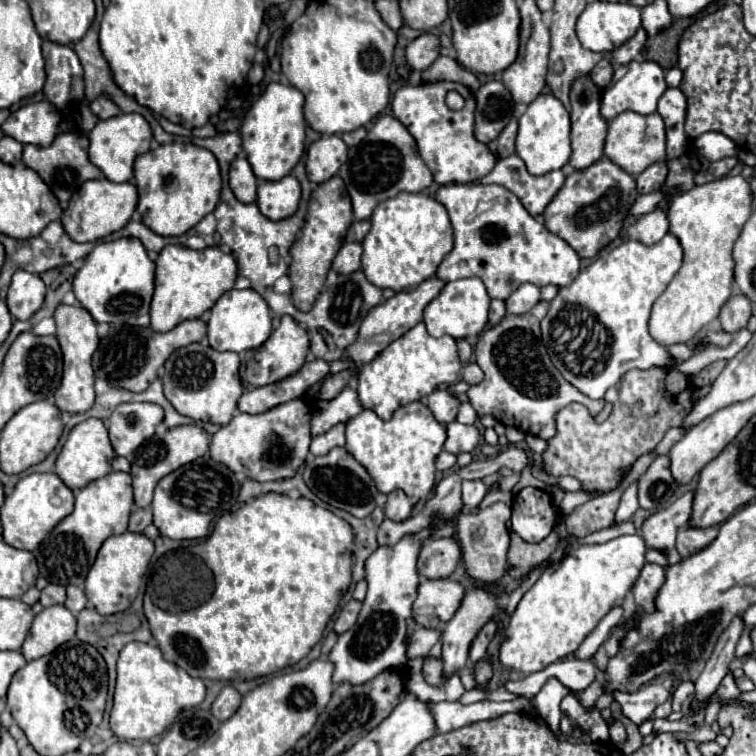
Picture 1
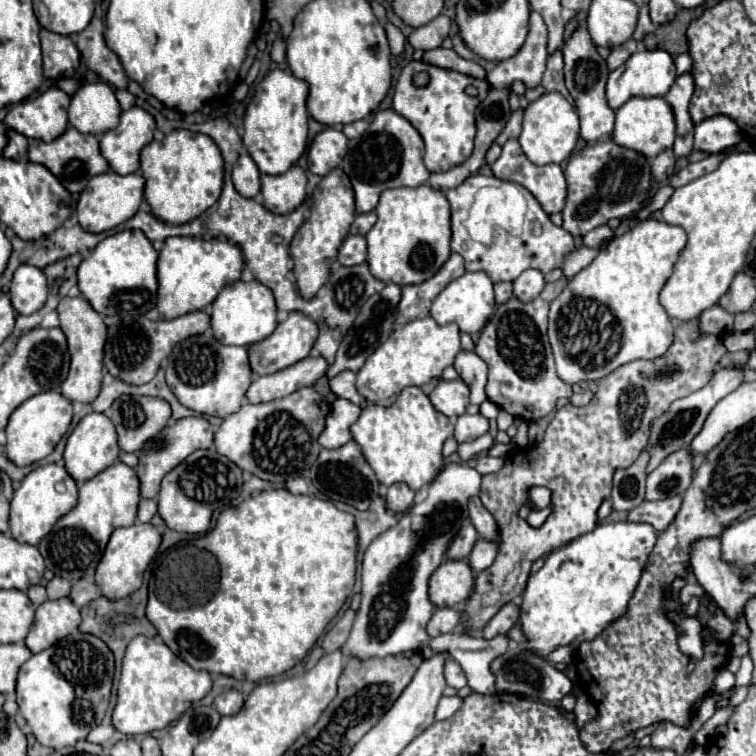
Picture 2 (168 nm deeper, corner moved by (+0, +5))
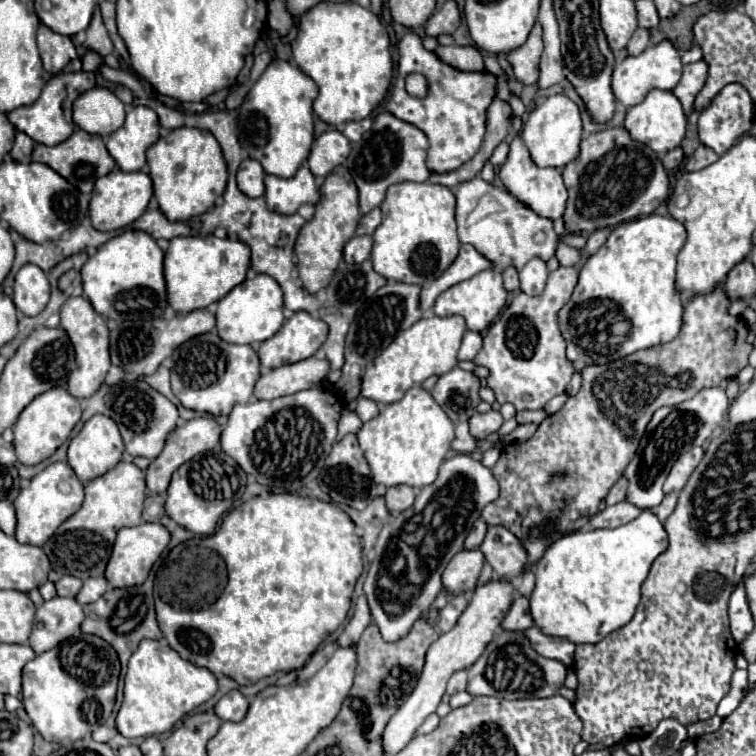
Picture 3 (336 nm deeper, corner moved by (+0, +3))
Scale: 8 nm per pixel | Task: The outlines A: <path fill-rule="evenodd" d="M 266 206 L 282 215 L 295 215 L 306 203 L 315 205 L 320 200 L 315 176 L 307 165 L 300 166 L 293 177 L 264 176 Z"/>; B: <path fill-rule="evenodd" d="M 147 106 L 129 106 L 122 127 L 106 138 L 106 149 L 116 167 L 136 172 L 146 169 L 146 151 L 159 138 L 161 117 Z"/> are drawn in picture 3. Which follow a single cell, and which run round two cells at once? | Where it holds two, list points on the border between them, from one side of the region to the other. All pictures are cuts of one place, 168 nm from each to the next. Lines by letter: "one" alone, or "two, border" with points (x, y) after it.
A: one
B: one

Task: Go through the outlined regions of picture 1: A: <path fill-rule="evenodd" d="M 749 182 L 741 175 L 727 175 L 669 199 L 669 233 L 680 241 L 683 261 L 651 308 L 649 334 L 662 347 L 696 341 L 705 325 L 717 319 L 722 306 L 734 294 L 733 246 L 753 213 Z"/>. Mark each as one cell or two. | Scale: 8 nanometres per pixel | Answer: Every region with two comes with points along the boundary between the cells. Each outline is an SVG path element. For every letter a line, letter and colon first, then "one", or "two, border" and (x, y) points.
A: one

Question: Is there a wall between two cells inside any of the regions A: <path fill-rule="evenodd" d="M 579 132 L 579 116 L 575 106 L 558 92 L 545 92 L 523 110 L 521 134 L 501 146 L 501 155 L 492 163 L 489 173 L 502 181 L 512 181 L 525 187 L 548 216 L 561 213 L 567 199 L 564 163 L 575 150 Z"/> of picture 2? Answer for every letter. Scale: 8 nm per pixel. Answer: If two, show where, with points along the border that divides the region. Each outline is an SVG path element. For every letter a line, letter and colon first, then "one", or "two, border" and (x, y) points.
A: two, border (517, 138), (523, 154), (535, 164), (543, 165), (554, 162), (563, 165)

